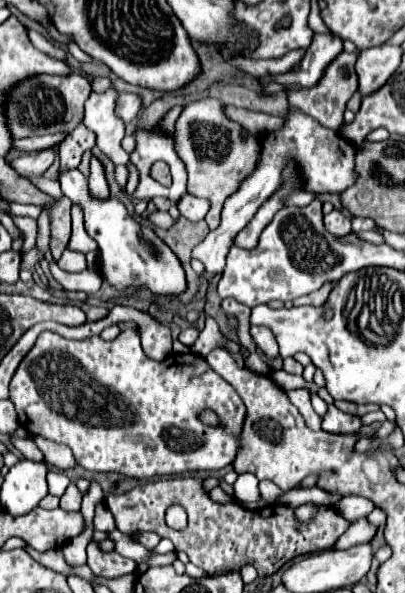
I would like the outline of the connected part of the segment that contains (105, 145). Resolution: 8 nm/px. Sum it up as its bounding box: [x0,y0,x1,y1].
[85,90,129,166]

